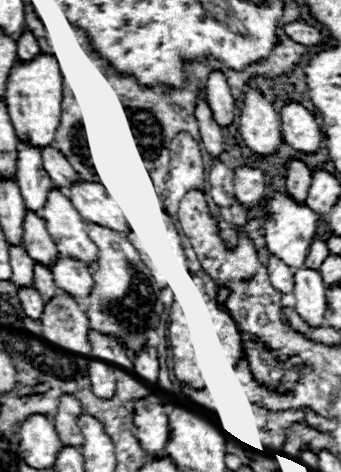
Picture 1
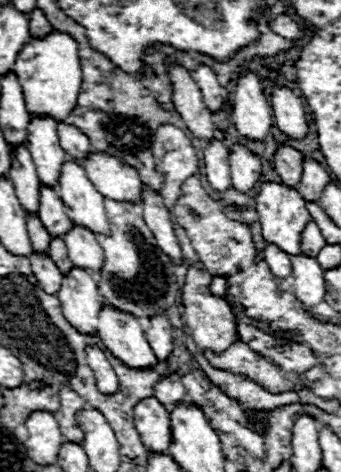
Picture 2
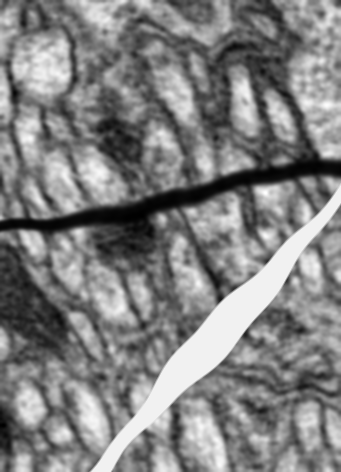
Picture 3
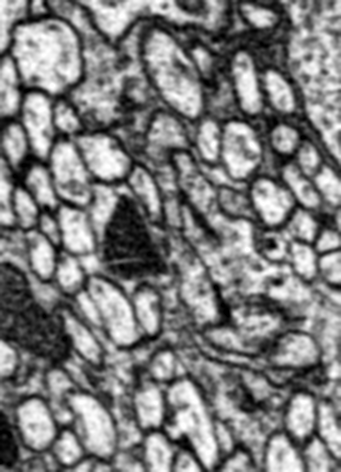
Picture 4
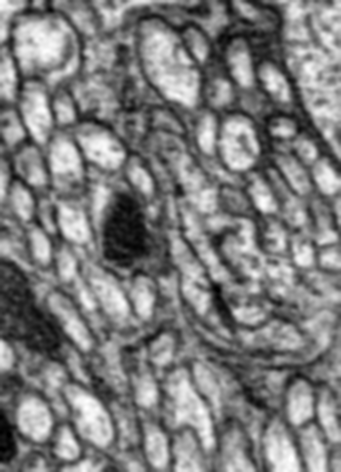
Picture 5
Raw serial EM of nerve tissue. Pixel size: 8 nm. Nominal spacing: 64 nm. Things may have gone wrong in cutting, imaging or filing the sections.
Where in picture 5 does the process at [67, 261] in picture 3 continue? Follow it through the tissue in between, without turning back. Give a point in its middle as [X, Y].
[67, 266]

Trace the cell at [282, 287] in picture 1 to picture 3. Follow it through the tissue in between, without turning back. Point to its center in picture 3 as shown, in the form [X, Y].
[267, 230]

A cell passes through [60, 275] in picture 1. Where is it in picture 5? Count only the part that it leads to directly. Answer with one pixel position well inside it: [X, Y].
[72, 219]

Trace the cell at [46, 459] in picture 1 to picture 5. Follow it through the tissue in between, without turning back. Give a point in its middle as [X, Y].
[34, 419]

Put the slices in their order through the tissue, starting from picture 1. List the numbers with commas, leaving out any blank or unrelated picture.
1, 2, 3, 4, 5

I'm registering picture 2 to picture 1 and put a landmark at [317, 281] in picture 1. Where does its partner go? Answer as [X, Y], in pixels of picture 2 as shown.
[318, 274]

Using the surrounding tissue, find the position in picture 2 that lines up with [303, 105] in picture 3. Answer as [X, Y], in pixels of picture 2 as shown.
[308, 88]

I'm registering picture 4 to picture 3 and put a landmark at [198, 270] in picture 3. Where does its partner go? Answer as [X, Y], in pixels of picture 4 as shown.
[212, 299]

